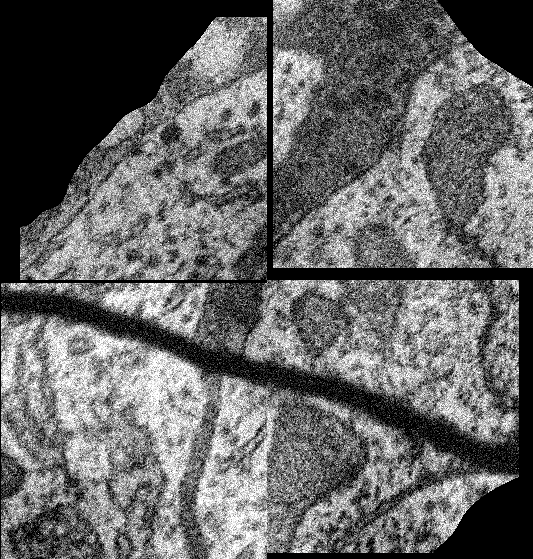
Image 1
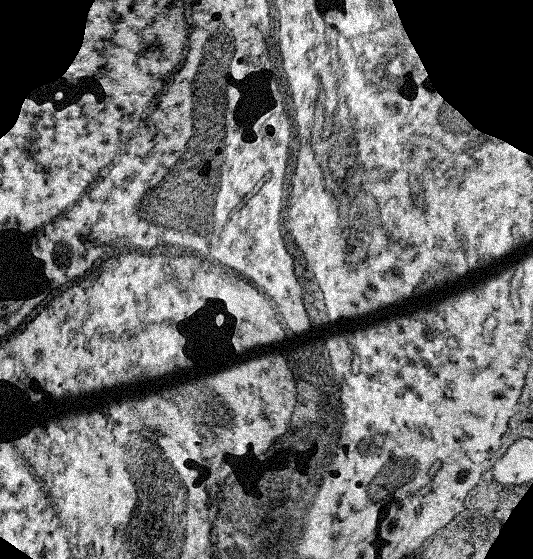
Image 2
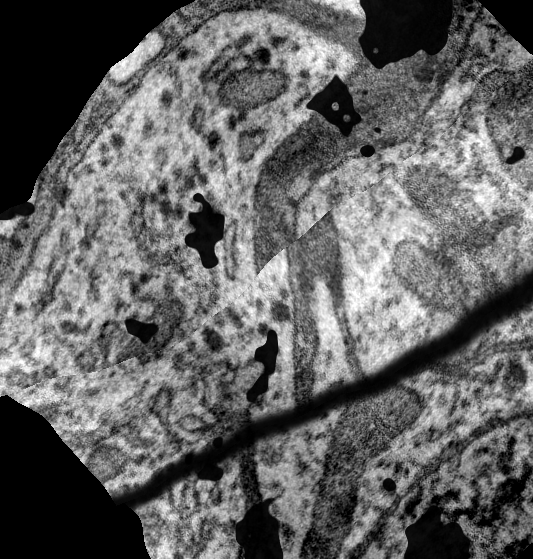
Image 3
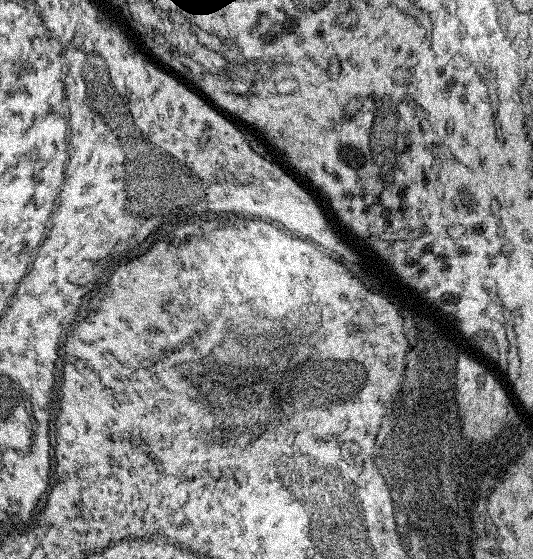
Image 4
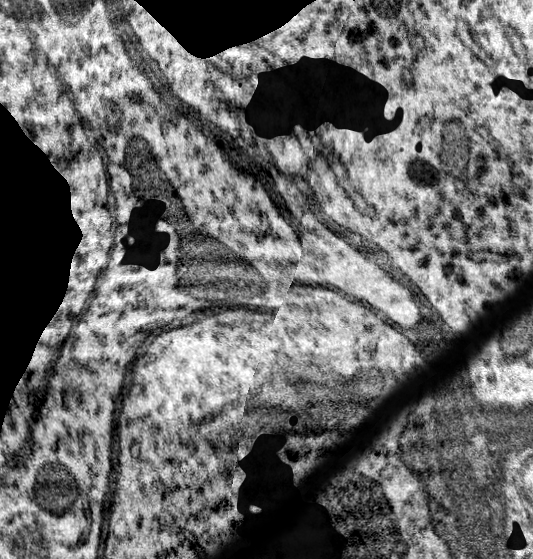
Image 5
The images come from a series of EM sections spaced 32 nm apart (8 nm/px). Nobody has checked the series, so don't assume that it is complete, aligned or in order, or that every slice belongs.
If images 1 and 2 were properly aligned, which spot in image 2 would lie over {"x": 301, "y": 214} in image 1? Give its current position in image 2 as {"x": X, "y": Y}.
{"x": 288, "y": 425}

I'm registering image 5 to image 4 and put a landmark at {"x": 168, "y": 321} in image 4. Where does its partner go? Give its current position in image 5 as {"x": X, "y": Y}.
{"x": 205, "y": 389}

